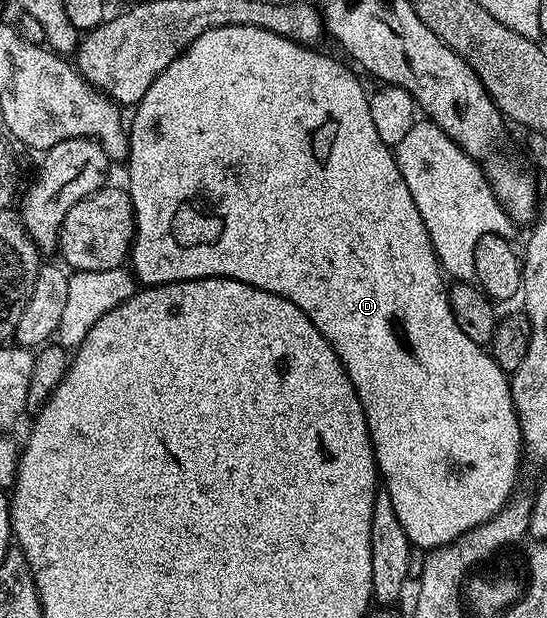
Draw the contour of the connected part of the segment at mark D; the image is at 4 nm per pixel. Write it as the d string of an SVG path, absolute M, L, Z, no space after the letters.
M231 24L206 30L206 34L198 37L181 56L170 62L170 66L166 66L166 70L162 70L162 74L158 74L150 90L146 90L139 104L135 105L133 112L136 113L130 116L126 190L136 211L136 236L132 239L130 271L144 286L221 276L227 280L246 282L258 290L273 292L294 302L294 306L298 306L306 318L314 322L322 338L330 342L348 371L358 402L362 402L362 410L366 414L383 491L388 492L390 502L394 502L394 514L398 514L398 522L402 522L406 538L416 550L444 548L462 534L493 520L508 507L508 501L517 491L522 437L520 419L512 401L510 376L500 369L498 362L494 362L491 351L485 345L462 334L458 322L454 322L454 310L450 310L448 288L444 284L445 273L436 259L426 222L422 222L422 214L418 214L418 206L414 206L414 198L410 198L406 178L402 178L398 170L393 149L378 136L370 114L369 93L364 93L359 78L343 59L335 60L316 50L265 28Z

